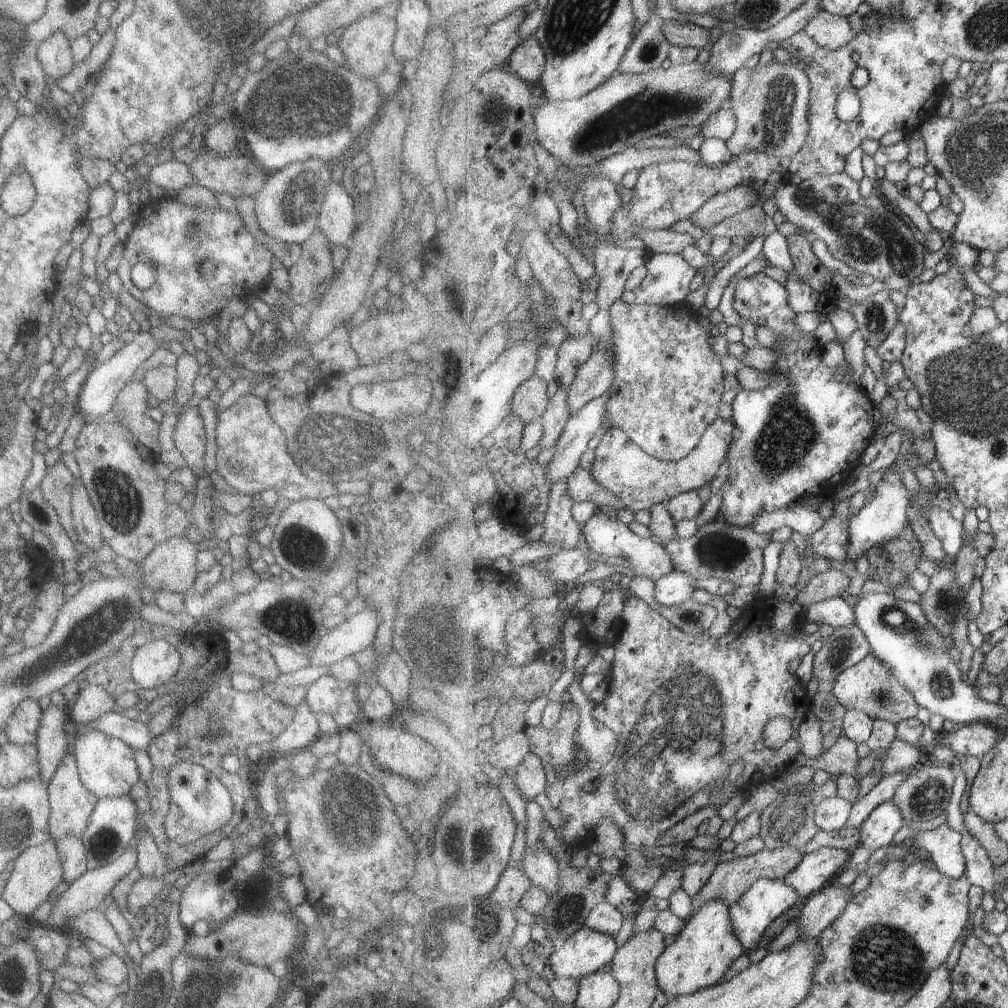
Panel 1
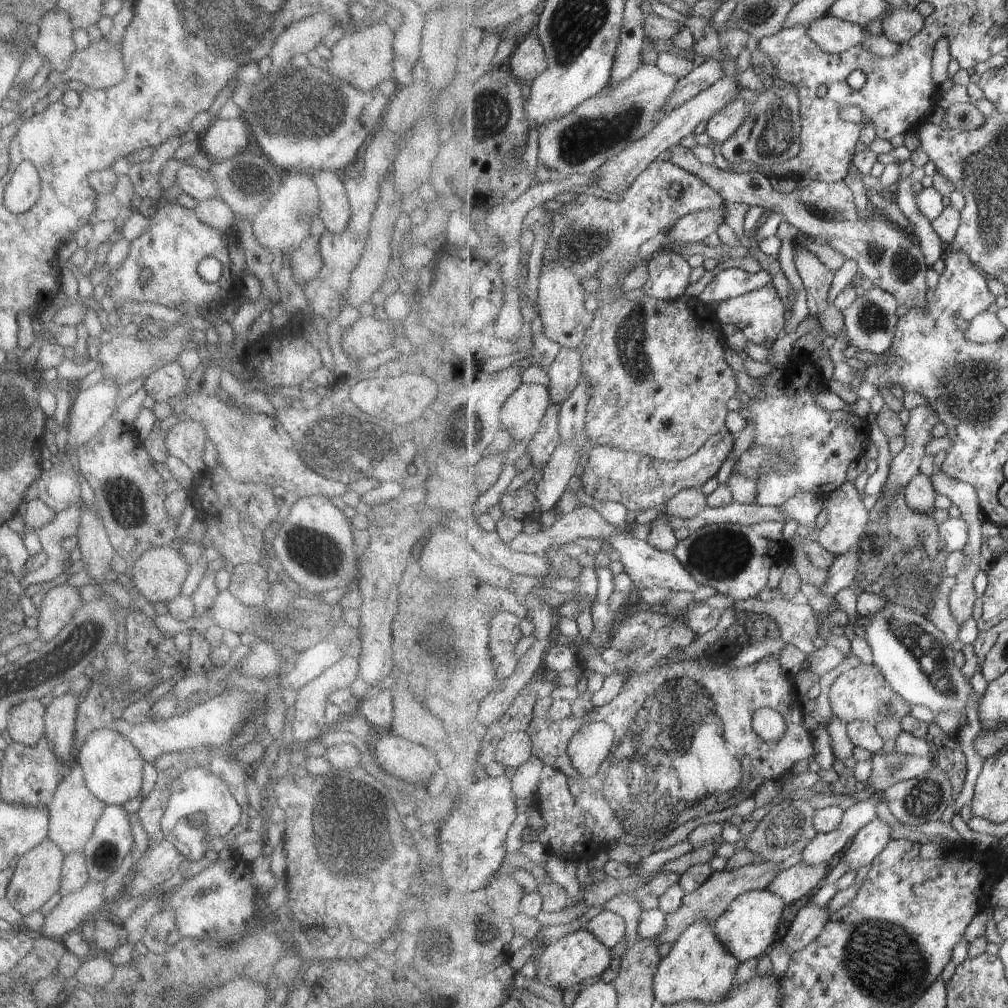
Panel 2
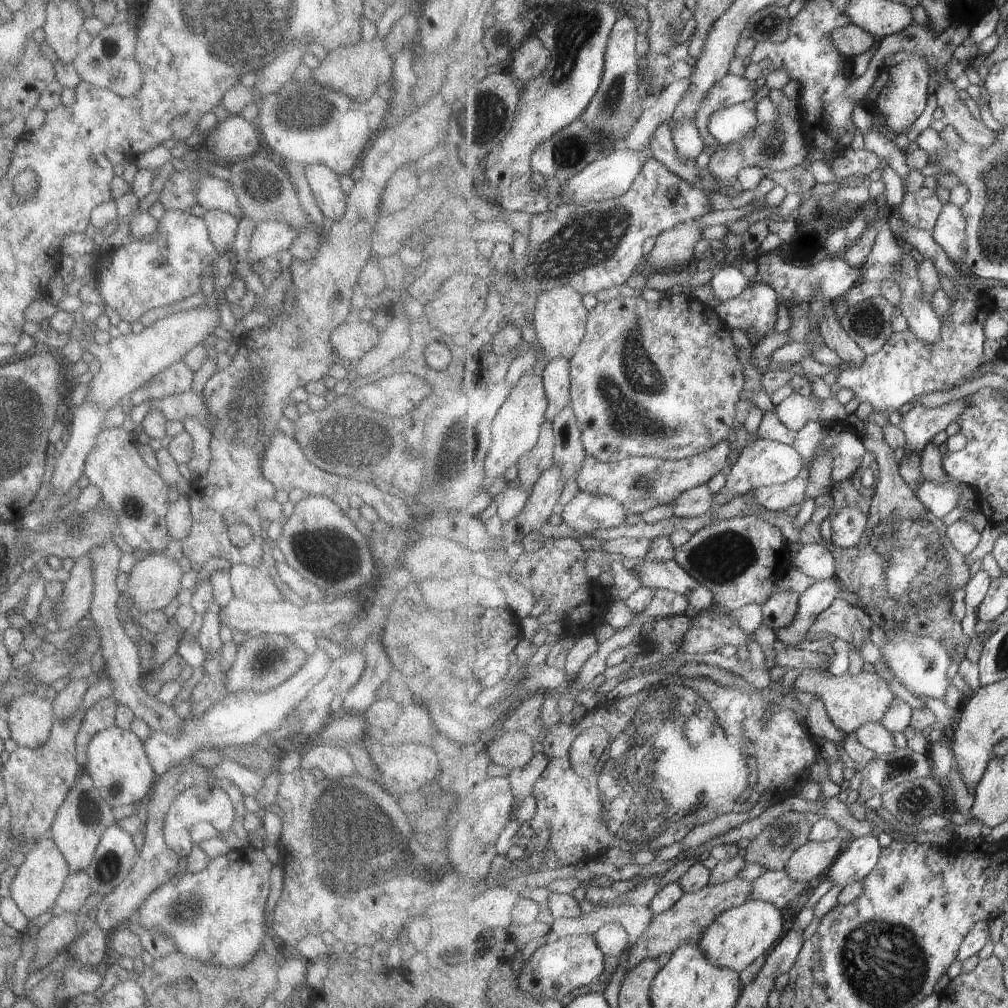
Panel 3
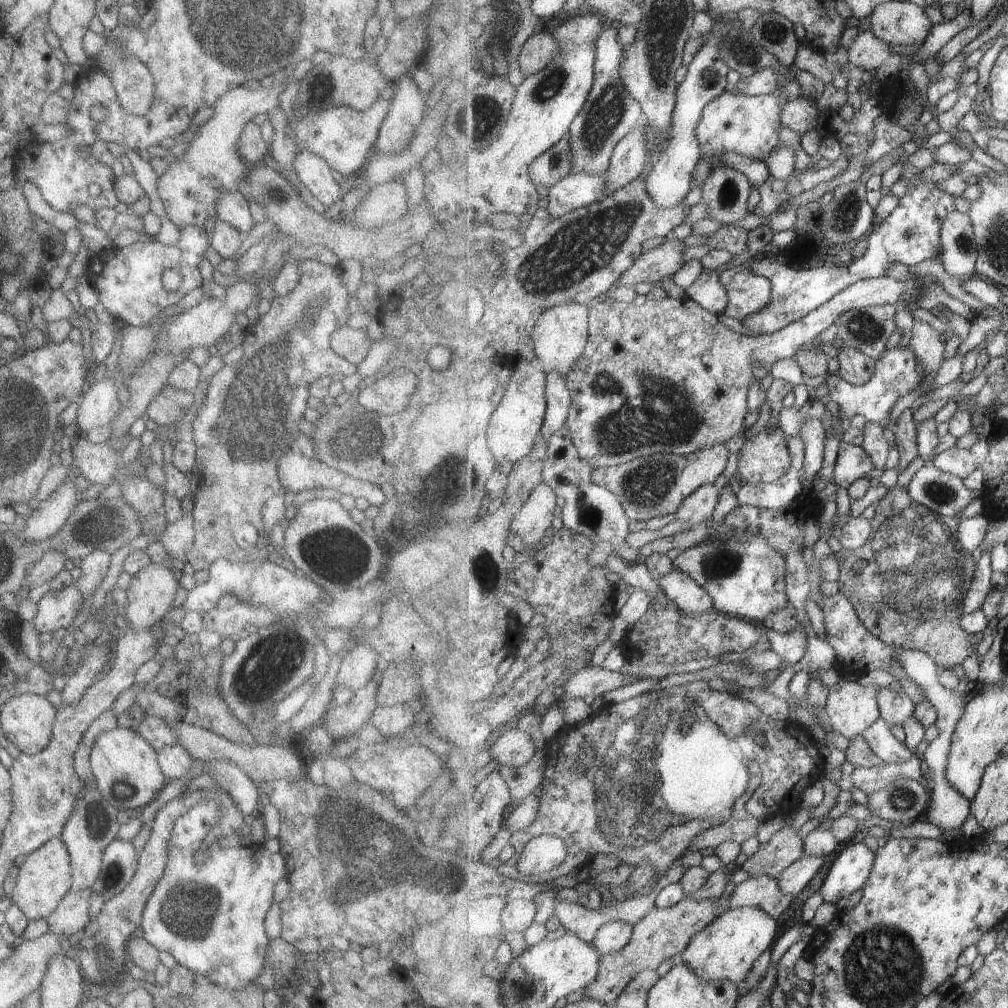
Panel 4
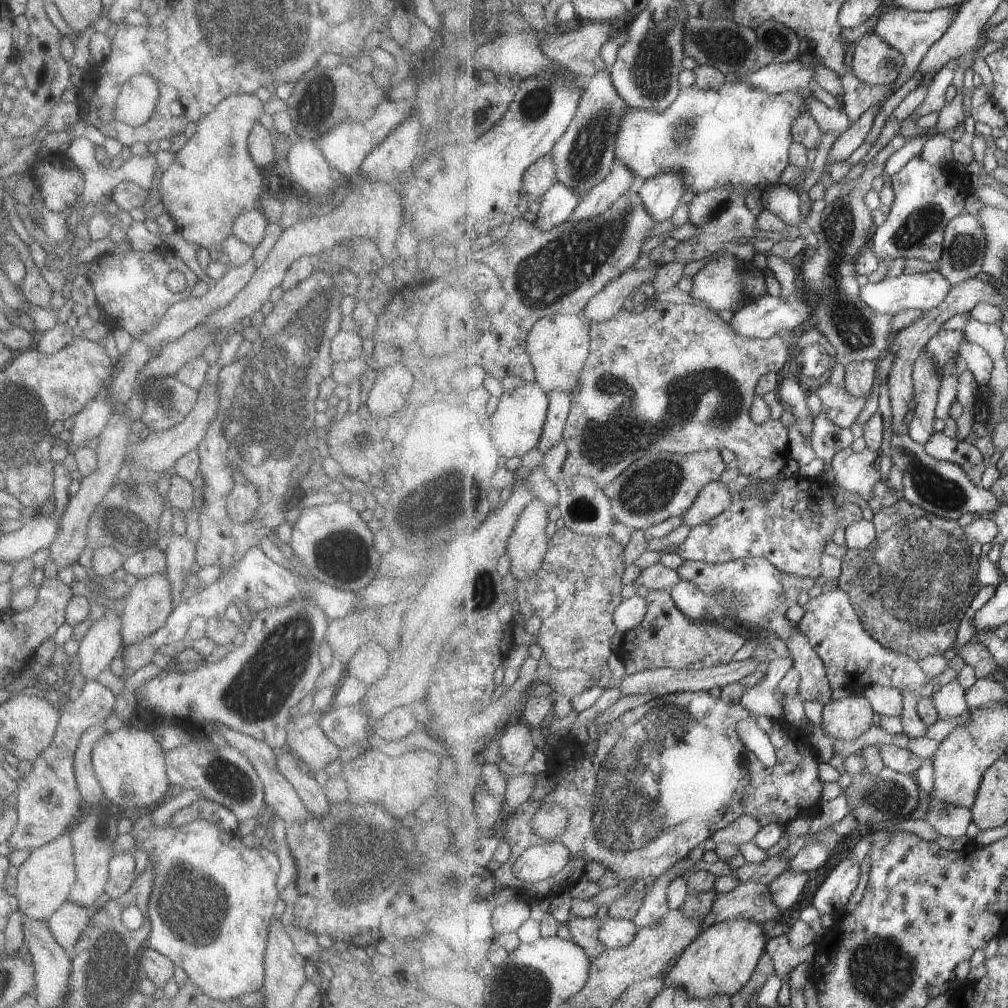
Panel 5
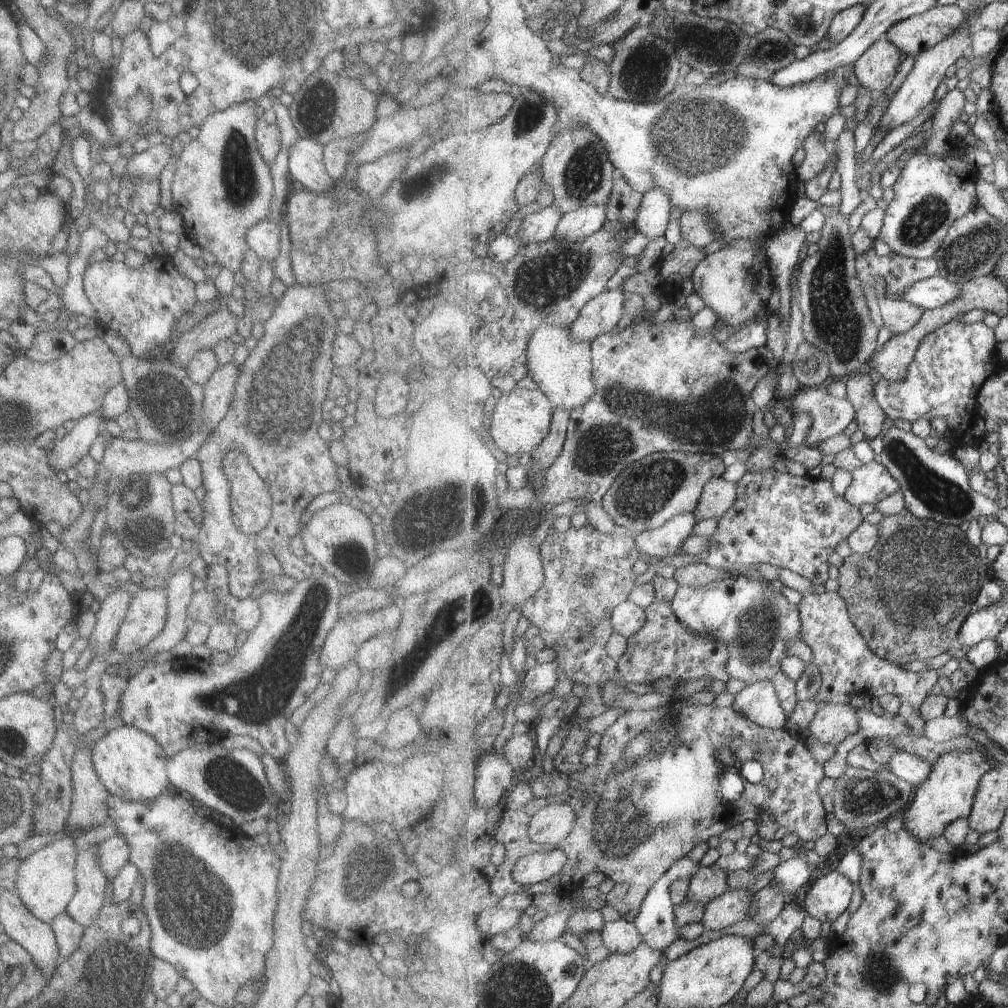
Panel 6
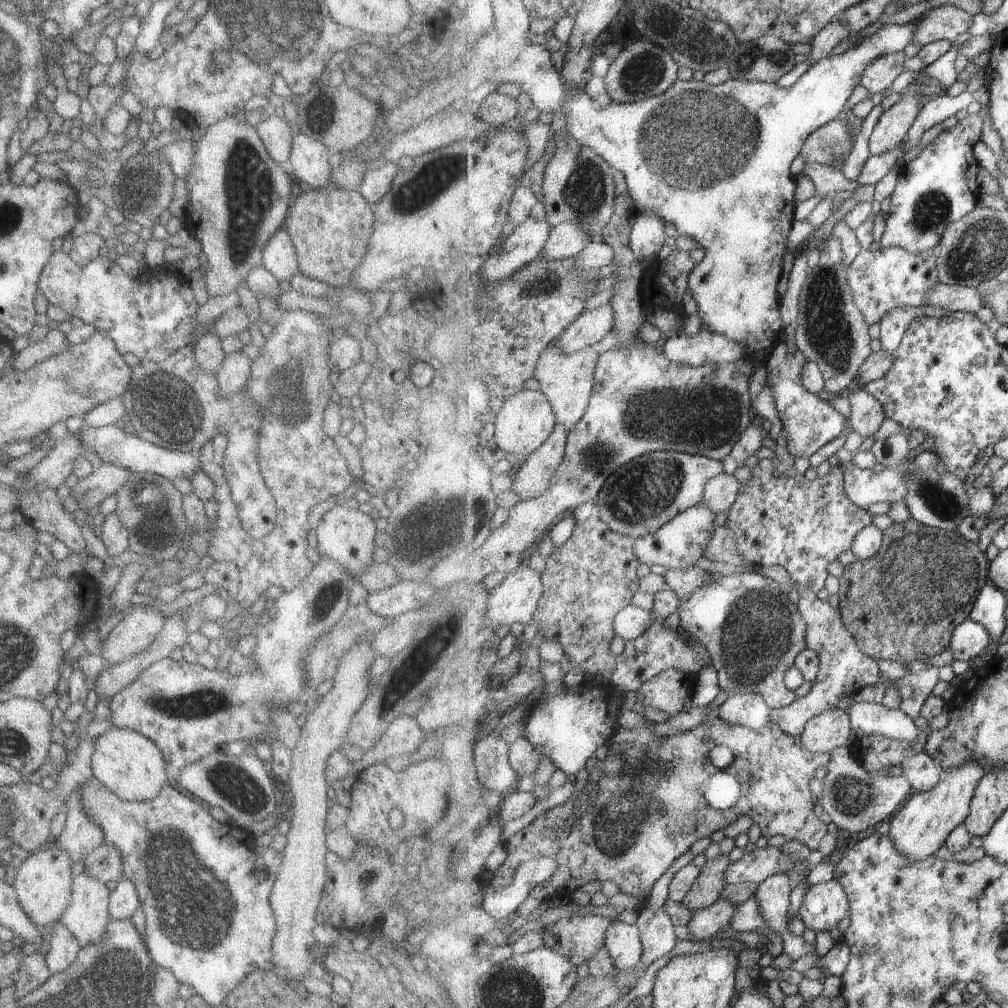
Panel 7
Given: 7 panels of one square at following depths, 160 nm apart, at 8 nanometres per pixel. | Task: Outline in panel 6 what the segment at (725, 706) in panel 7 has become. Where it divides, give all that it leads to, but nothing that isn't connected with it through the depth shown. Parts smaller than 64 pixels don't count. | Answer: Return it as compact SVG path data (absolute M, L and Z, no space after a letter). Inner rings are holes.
M759 680L738 691L732 707L759 728L785 729L788 716L781 703L774 683Z

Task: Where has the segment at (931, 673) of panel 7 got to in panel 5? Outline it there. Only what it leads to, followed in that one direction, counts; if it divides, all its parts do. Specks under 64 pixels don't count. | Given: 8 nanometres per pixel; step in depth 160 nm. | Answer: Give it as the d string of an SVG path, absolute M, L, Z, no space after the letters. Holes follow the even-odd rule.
M839 585L808 600L802 608L805 611L797 623L797 628L809 639L817 654L824 660L832 690L849 688L851 684L857 688L859 684L866 687L897 687L904 696L904 709L900 716L904 732L913 738L925 737L929 726L923 722L919 714L918 702L921 700L920 688L932 678L925 674L921 663L910 656L885 648L873 638L873 635L865 630L860 615L856 613L850 594Z

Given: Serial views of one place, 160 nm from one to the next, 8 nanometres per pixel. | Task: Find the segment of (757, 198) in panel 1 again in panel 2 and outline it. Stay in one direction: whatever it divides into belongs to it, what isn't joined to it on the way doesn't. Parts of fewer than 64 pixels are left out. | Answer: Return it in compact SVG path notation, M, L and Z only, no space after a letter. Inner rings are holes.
M725 206L710 211L697 211L684 216L667 234L673 243L700 243L715 234L723 224Z

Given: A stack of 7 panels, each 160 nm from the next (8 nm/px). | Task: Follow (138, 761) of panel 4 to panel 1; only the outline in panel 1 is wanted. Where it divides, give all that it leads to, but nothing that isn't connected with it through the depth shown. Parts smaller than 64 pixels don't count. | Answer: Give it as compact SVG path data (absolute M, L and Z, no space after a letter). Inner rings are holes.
M92 730L70 740L77 776L80 783L97 798L120 797L127 795L138 781L137 767L133 760L133 749L130 749L118 738Z

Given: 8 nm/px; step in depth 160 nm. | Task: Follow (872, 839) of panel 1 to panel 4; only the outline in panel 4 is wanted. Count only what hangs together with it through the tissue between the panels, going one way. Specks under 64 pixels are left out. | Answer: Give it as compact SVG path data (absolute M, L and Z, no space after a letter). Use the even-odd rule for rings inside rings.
M848 843L834 860L819 892L824 902L837 904L864 888L871 876L875 851L863 843Z

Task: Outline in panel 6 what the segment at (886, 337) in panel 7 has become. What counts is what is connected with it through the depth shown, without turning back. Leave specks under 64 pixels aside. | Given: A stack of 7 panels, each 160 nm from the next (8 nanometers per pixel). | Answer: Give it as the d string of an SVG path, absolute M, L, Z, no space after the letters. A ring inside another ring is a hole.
M879 296L883 324L893 335L909 332L923 316L924 309L905 299Z

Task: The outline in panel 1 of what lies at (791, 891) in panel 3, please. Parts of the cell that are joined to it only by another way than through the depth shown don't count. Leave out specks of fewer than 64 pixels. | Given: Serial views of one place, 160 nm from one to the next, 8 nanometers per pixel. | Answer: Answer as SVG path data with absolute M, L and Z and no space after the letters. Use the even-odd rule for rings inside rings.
M821 847L804 856L797 868L785 877L785 884L792 886L806 901L831 884L847 868L849 859L850 854L844 847Z

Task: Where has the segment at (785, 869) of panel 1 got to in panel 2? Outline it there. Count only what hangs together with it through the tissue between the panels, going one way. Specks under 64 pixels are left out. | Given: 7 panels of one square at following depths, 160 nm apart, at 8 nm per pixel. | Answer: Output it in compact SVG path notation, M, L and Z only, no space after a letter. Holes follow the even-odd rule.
M765 861L757 865L747 865L740 869L715 871L709 880L706 880L698 889L693 892L686 893L683 904L679 910L667 915L667 926L665 930L657 937L660 943L675 944L681 933L689 928L697 921L709 921L714 923L719 920L720 916L729 908L729 905L740 897L743 893L749 891L765 890L772 883L772 880L781 872L777 871L775 864L772 861Z

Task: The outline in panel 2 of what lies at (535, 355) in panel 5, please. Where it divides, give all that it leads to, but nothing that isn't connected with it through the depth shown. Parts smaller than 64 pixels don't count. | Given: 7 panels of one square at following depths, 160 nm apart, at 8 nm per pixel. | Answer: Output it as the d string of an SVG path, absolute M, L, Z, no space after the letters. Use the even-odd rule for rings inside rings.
M552 263L551 268L543 268L541 288L539 288L539 316L545 324L545 336L568 349L577 349L585 338L587 329L594 319L593 312L585 308L587 292L580 278L565 268L561 263Z

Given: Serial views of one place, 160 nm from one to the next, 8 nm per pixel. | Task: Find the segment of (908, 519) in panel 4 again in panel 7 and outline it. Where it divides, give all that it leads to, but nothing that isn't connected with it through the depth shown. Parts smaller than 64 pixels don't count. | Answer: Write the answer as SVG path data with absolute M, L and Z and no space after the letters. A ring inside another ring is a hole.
M913 518L906 523L893 523L885 531L882 550L872 559L858 559L857 562L849 564L839 578L839 607L842 610L844 625L856 638L860 649L877 661L895 660L907 665L913 660L925 661L935 654L941 654L943 650L949 649L956 628L968 620L977 595L987 586L990 561L976 543L969 541L957 531L928 528ZM923 538L931 538L931 544L917 544L917 540L923 542ZM895 586L899 588L899 592L893 592Z

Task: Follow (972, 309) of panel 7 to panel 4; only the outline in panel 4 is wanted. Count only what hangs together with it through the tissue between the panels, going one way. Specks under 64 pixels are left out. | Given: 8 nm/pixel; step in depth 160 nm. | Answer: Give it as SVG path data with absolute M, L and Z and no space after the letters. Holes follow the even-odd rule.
M911 275L907 280L896 279L889 276L879 277L878 279L860 280L849 286L849 288L842 290L837 296L834 296L829 300L829 302L816 308L813 312L810 312L804 319L791 323L780 331L766 335L749 335L735 332L735 330L723 326L717 314L707 310L704 306L697 304L693 299L676 299L666 296L660 300L650 300L640 306L635 306L632 302L627 303L609 295L603 303L594 303L589 307L590 335L586 344L586 349L575 363L575 366L567 374L566 385L568 386L568 389L572 391L572 405L570 406L566 427L572 434L574 445L577 447L582 459L585 462L588 462L594 469L623 465L633 459L649 458L652 454L657 453L673 453L676 455L689 456L697 451L715 445L727 444L731 438L741 435L747 429L745 426L745 419L750 411L749 406L747 406L747 396L749 396L752 384L756 381L755 376L753 376L753 364L755 364L755 362L759 362L763 367L771 368L778 360L793 359L801 347L804 347L807 343L811 343L824 330L827 330L831 324L835 324L835 321L844 312L851 309L876 307L877 305L895 305L902 301L907 302L907 304L914 303L916 297L919 297L919 294L921 294L923 281L924 279L915 275ZM775 420L745 440L734 473L739 475L741 485L775 482L791 468L793 459L787 437Z

